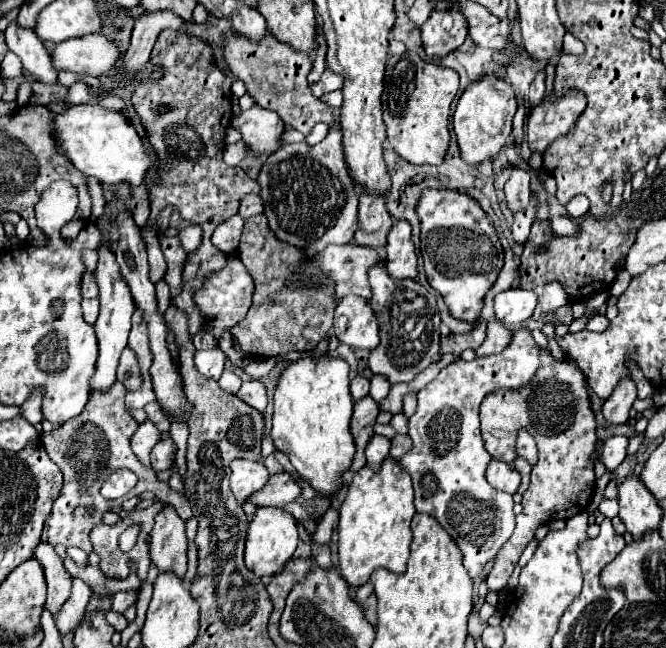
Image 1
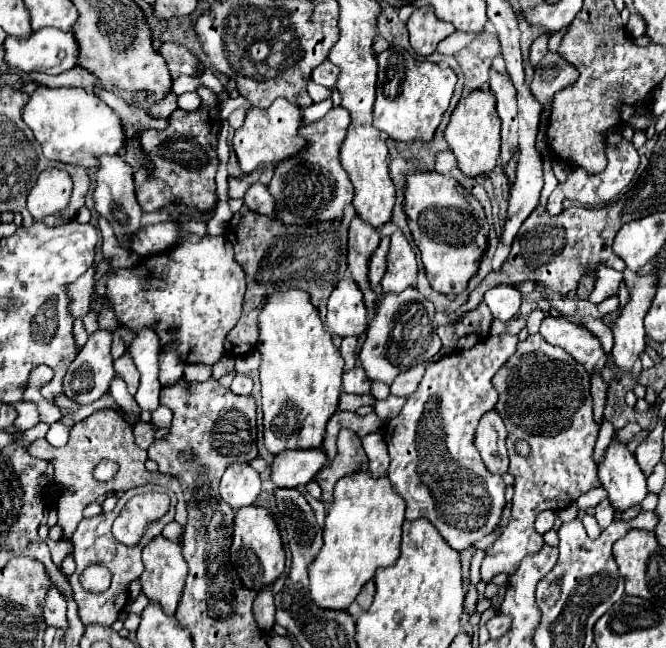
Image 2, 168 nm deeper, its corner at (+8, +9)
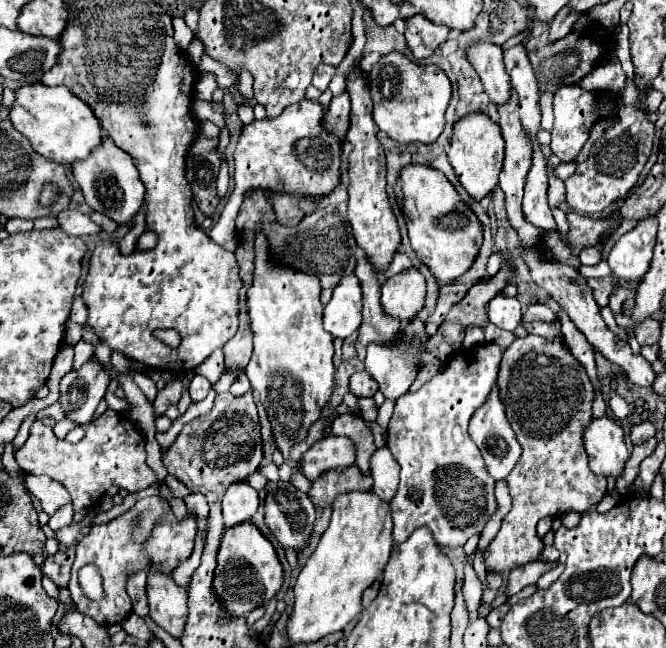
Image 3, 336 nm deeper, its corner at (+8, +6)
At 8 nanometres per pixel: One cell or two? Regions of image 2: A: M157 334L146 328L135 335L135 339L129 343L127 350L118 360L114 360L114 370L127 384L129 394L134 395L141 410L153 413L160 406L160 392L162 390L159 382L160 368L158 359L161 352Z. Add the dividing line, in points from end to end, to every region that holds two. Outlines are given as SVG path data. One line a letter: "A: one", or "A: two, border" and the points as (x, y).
A: two, border (127, 350), (139, 374), (138, 387), (134, 394)

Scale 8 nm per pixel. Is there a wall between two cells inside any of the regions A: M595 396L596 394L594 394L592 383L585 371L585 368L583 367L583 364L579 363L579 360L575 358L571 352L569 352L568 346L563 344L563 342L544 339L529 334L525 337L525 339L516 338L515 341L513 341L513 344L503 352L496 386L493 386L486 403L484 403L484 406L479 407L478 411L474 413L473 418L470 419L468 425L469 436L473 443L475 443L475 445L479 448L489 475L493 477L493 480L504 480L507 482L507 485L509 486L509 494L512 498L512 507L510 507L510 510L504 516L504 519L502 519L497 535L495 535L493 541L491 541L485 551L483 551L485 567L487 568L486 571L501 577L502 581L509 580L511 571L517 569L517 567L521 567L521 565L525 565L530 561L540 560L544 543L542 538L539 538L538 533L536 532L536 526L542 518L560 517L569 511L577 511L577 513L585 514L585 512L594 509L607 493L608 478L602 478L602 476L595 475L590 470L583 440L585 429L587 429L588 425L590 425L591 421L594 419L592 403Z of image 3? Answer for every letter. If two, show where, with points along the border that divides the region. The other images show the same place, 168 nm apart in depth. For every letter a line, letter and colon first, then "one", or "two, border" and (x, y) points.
A: two, border (496, 385), (506, 419), (516, 441), (521, 447), (520, 457), (504, 479)

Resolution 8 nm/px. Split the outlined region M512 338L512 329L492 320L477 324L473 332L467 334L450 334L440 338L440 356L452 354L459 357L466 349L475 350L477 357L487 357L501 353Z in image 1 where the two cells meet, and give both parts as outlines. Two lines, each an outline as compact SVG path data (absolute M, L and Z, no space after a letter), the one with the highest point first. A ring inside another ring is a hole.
M492 320L484 323L486 328L485 338L475 350L477 357L487 357L488 355L496 355L496 353L501 353L512 338L512 329L500 323L498 320Z
M477 324L473 332L467 334L450 334L440 338L440 356L452 354L459 357L466 349L477 350L485 338L486 328Z

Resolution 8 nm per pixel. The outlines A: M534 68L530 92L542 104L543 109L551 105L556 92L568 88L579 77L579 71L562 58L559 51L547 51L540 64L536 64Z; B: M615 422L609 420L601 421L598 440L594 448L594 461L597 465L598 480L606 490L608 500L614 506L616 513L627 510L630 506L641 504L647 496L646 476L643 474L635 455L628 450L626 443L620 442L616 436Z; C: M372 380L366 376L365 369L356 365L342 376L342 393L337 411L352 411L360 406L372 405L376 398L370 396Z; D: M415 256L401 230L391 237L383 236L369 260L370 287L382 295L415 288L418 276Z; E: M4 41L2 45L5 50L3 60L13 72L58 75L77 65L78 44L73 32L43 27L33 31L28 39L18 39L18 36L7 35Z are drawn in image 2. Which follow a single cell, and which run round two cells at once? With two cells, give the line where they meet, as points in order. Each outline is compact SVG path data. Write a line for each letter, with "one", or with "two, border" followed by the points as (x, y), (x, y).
A: one
B: two, border (615, 435), (604, 448), (598, 465)
C: two, border (342, 391), (356, 394), (369, 395)
D: two, border (390, 237), (385, 272), (380, 280), (381, 293)
E: one

